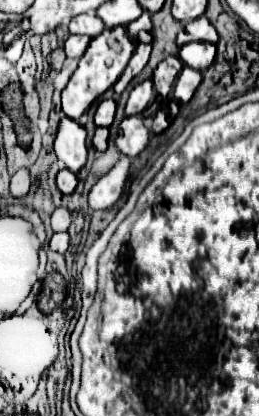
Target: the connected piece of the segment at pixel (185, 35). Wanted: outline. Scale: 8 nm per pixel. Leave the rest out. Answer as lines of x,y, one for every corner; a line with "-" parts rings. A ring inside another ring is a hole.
200,17
198,23
196,21
188,21
182,31
178,33
178,45
182,47
184,43
190,41
206,41
206,43
216,43
218,41
218,33
212,27
212,23
206,17

